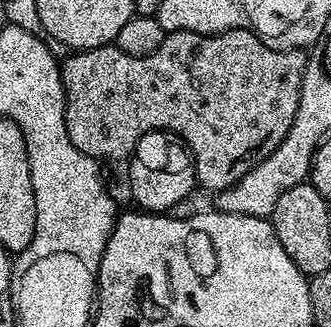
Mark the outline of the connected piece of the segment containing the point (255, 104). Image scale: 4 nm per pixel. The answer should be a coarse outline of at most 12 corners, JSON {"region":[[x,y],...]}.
{"region":[[248,28],[60,61],[67,138],[171,132],[216,194],[291,130],[306,59]]}

